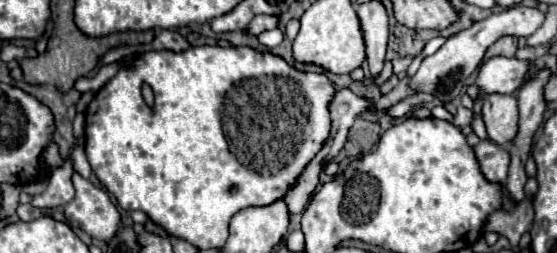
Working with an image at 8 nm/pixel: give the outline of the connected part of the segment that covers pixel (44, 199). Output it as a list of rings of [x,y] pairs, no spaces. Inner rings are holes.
[[[65,161],[61,167],[51,171],[47,189],[41,195],[33,197],[33,207],[39,209],[55,209],[65,203],[69,203],[75,197],[75,189],[71,183],[73,167],[69,161]]]

